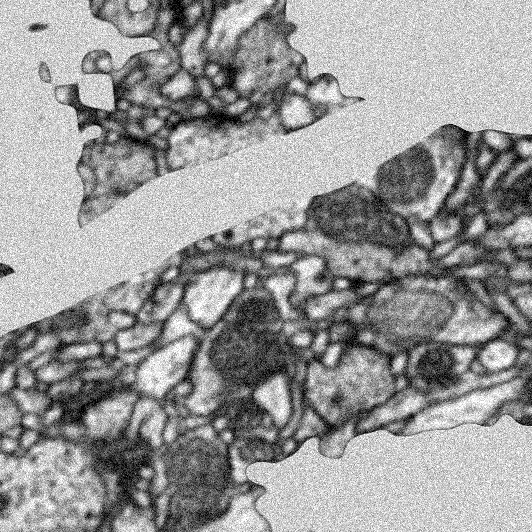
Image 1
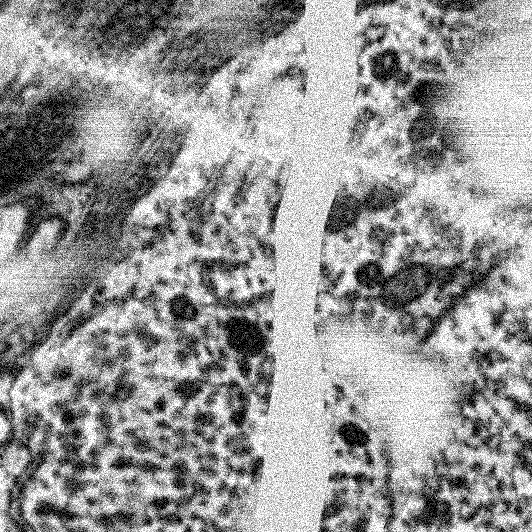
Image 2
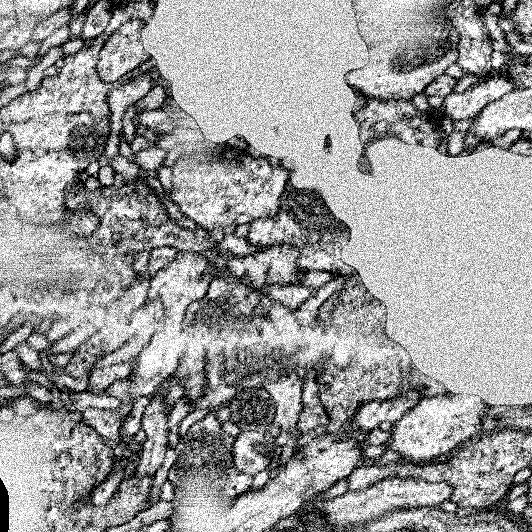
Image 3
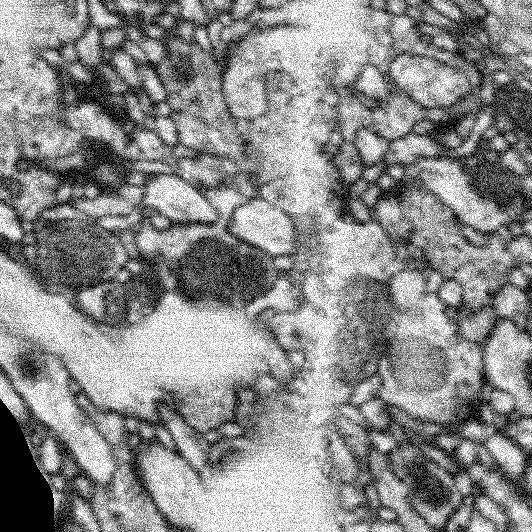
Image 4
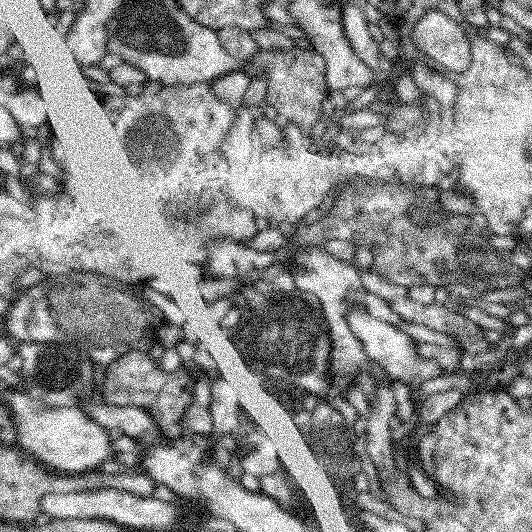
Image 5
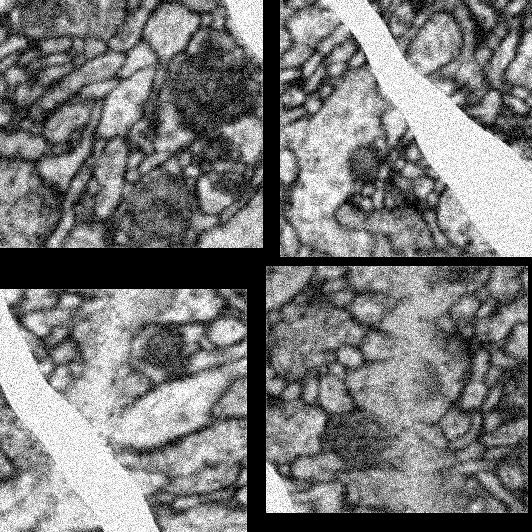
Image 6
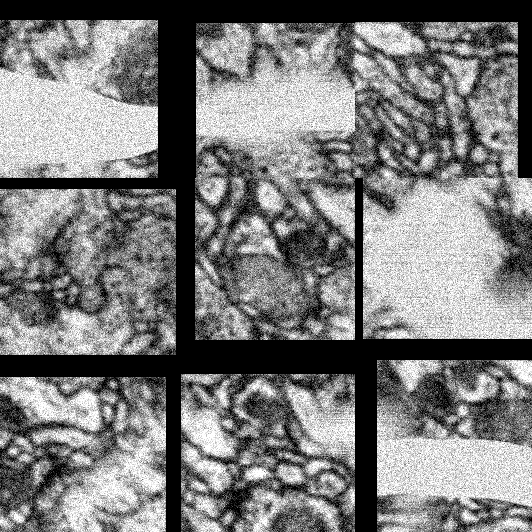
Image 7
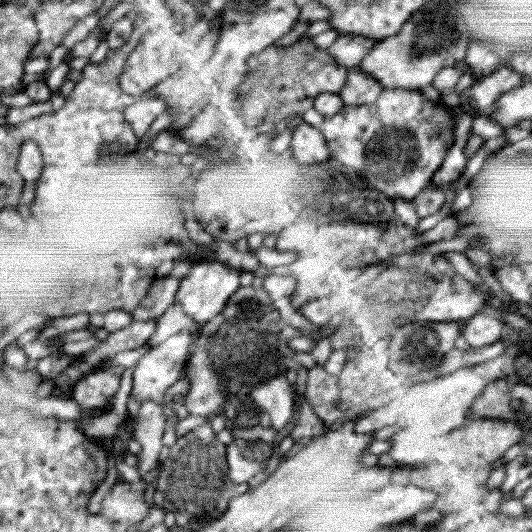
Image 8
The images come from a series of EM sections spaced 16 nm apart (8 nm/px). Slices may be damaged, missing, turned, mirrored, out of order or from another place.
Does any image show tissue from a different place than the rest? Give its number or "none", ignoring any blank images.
2

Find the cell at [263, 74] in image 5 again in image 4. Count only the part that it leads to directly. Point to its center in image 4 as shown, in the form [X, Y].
[450, 294]

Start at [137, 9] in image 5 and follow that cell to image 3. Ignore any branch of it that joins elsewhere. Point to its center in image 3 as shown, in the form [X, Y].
[416, 53]

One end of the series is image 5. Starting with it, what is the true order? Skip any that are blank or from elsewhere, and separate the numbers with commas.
5, 3, 7, 6, 8, 1, 4

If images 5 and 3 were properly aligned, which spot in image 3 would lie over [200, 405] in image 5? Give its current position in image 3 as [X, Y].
[311, 403]

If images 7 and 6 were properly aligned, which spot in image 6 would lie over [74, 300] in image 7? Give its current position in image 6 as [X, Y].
[355, 201]

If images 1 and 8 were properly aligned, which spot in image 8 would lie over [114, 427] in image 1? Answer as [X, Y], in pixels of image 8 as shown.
[102, 402]

